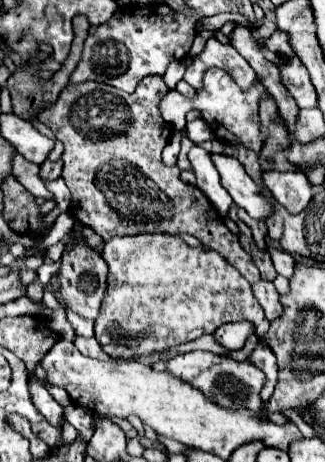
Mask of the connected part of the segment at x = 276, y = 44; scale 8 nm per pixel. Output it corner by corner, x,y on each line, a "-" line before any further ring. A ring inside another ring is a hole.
275,31
275,33
267,39
267,43
269,43
269,49
271,49
273,53
277,53
277,55
281,55
281,57
295,57
295,51
293,51
293,47
289,45
289,35
287,35
287,33

